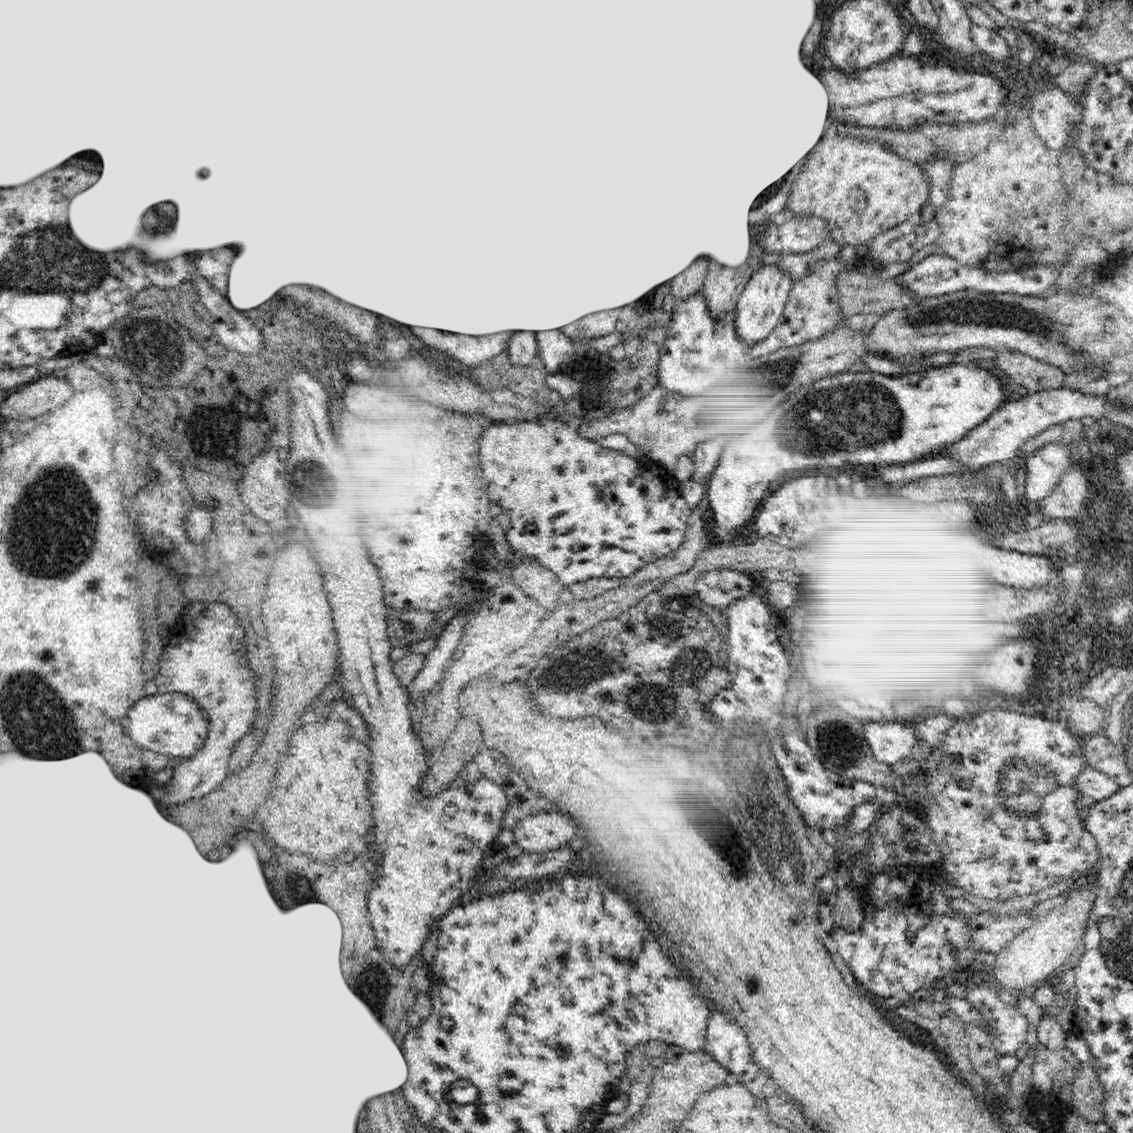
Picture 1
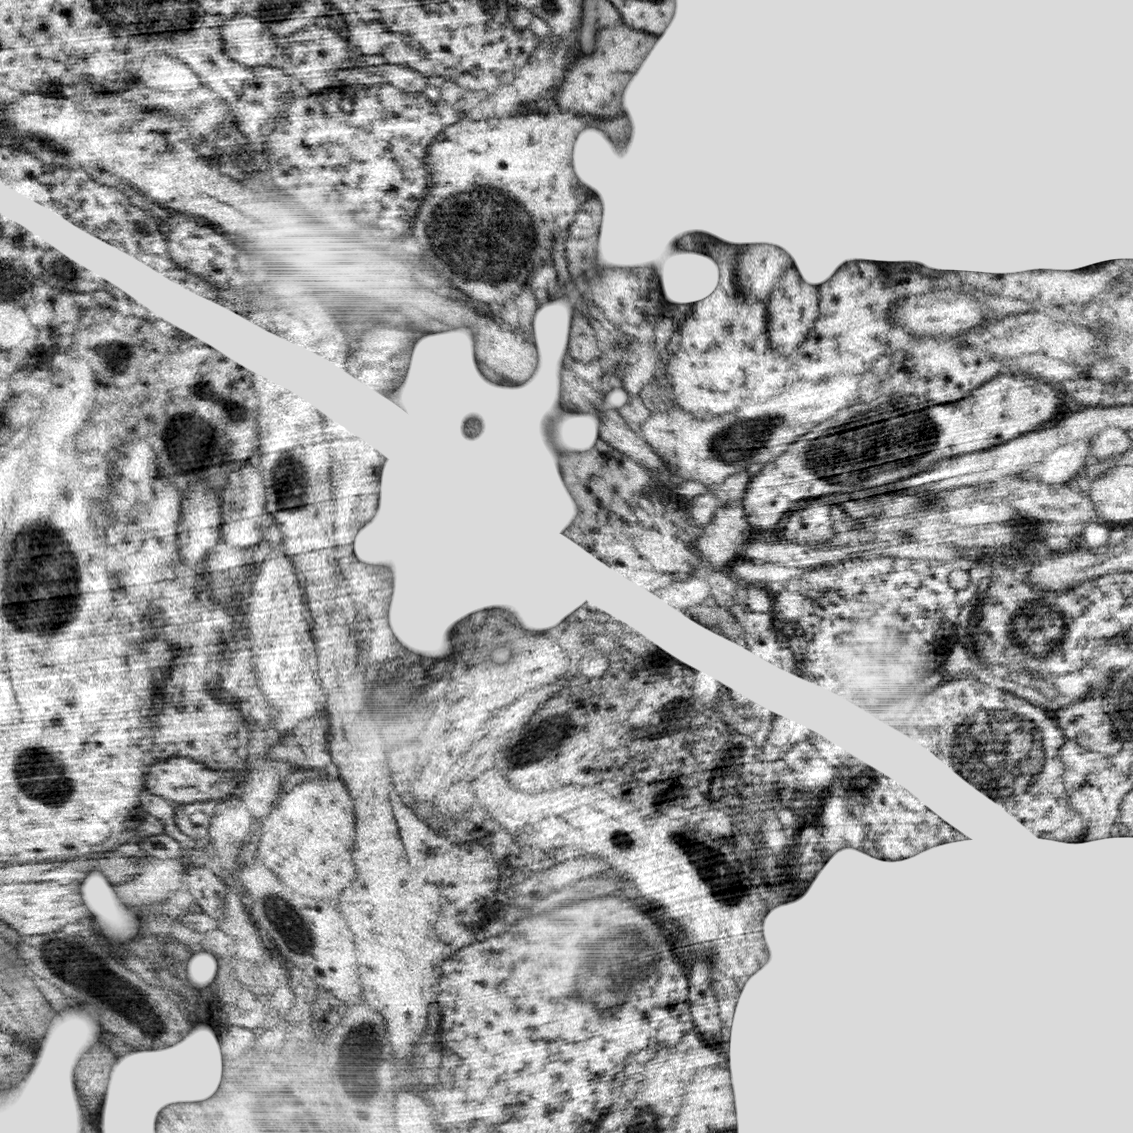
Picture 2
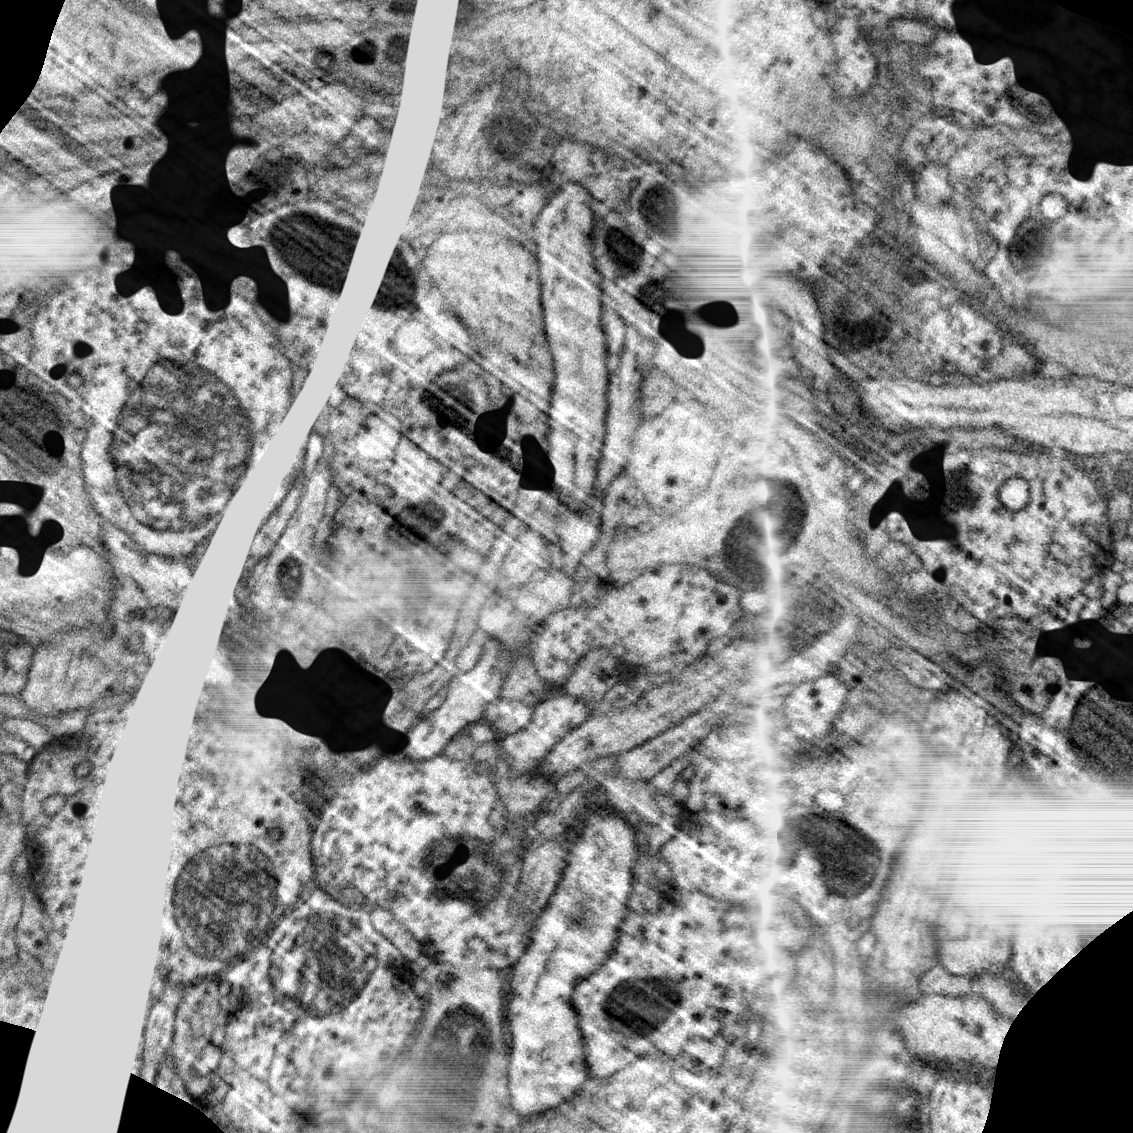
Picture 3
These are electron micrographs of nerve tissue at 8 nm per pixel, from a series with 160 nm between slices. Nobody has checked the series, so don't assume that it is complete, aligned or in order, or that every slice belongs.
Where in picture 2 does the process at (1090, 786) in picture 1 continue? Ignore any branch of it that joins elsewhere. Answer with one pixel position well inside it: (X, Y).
(1081, 763)

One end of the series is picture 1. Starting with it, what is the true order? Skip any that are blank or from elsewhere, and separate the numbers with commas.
1, 2, 3

